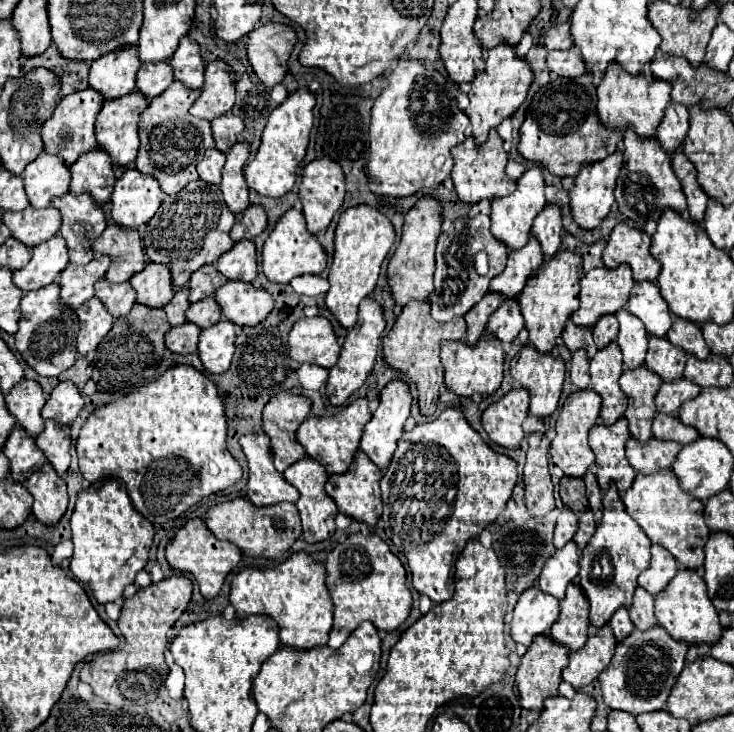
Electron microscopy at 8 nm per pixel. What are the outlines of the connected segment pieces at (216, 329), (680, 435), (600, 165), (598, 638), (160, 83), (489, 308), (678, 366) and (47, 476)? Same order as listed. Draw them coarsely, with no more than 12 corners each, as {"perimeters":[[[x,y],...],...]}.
{"perimeters":[[[235,326],[201,330],[199,358],[209,374],[223,374],[235,352]],[[657,414],[653,436],[687,446],[699,438],[677,416]],[[623,154],[587,164],[569,192],[571,216],[593,230],[615,202]],[[605,624],[569,654],[563,680],[575,690],[609,666],[617,640]],[[167,62],[139,66],[137,92],[147,100],[173,82]],[[487,294],[467,314],[463,342],[477,344],[489,316],[501,306],[499,294]],[[649,338],[647,368],[681,378],[689,356],[667,338]],[[47,462],[25,486],[35,520],[55,526],[69,502],[65,482]]]}

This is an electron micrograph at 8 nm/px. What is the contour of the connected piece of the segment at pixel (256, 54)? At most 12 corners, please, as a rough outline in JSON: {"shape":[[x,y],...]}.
{"shape":[[263,24],[245,40],[247,58],[263,82],[287,74],[295,32]]}

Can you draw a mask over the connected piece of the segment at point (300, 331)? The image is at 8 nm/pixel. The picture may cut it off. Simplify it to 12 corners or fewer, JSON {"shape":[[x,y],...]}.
{"shape":[[301,318],[289,356],[331,368],[339,342],[327,318]]}

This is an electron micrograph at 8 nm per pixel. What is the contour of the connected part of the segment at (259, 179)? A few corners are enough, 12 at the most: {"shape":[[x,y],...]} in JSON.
{"shape":[[289,94],[269,114],[243,170],[261,196],[281,198],[297,180],[315,96]]}

